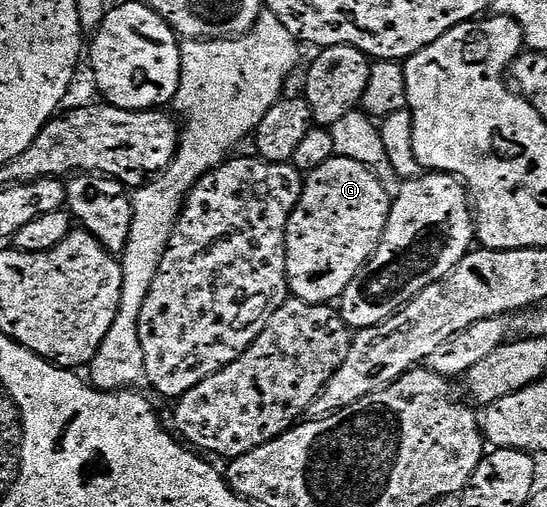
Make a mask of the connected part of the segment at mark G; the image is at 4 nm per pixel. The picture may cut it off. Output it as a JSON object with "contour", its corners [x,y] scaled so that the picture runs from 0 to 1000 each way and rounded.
{"contour":[[[612,306],[596,327],[581,327],[581,335],[561,341],[556,373],[548,385],[548,394],[541,402],[541,412],[530,422],[530,438],[523,446],[523,533],[527,535],[527,572],[539,590],[569,600],[607,600],[620,594],[622,582],[640,564],[640,556],[665,531],[665,519],[687,501],[687,489],[693,485],[695,467],[700,462],[702,448],[707,442],[711,404],[711,373],[702,371],[687,339],[678,329],[644,318],[636,310]]]}

